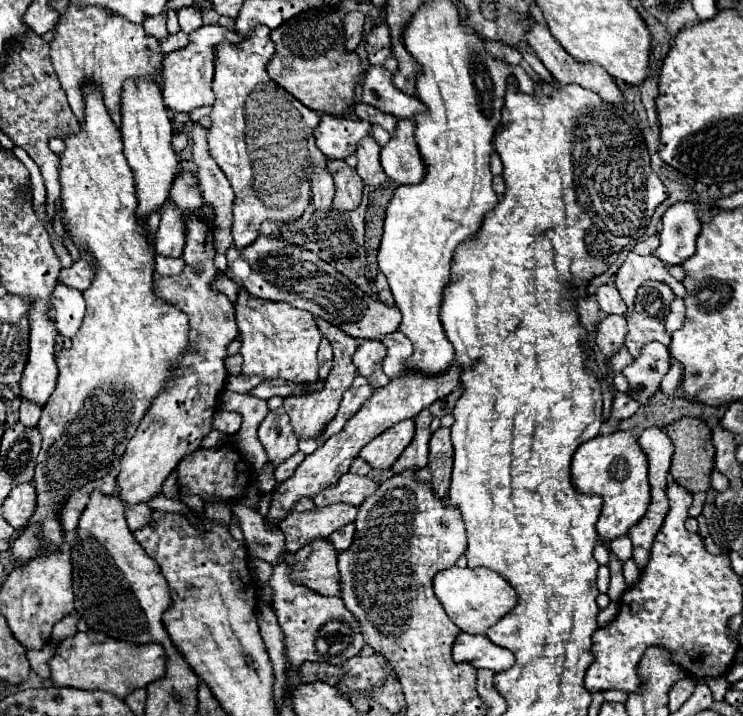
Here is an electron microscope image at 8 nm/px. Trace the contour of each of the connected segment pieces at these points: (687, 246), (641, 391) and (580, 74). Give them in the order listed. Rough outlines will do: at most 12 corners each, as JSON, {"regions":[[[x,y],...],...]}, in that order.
{"regions":[[[694,204],[664,212],[660,244],[652,256],[682,264],[696,248],[700,220]],[[644,346],[626,366],[628,394],[646,404],[670,368],[668,348]],[[534,24],[526,40],[562,86],[578,84],[606,102],[624,94],[598,64],[580,64],[548,26]]]}

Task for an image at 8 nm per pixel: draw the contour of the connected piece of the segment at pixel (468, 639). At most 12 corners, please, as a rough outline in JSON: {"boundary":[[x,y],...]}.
{"boundary":[[464,632],[452,656],[492,672],[514,664],[510,650],[486,636]]}

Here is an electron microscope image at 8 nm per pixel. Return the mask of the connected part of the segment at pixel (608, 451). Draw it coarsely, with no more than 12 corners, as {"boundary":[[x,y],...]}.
{"boundary":[[628,432],[584,442],[572,458],[578,492],[604,500],[610,542],[650,504],[648,460]]}

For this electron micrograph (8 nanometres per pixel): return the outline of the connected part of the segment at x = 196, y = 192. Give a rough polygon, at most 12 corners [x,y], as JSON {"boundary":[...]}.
{"boundary":[[180,168],[170,200],[192,210],[204,200],[196,176]]}

